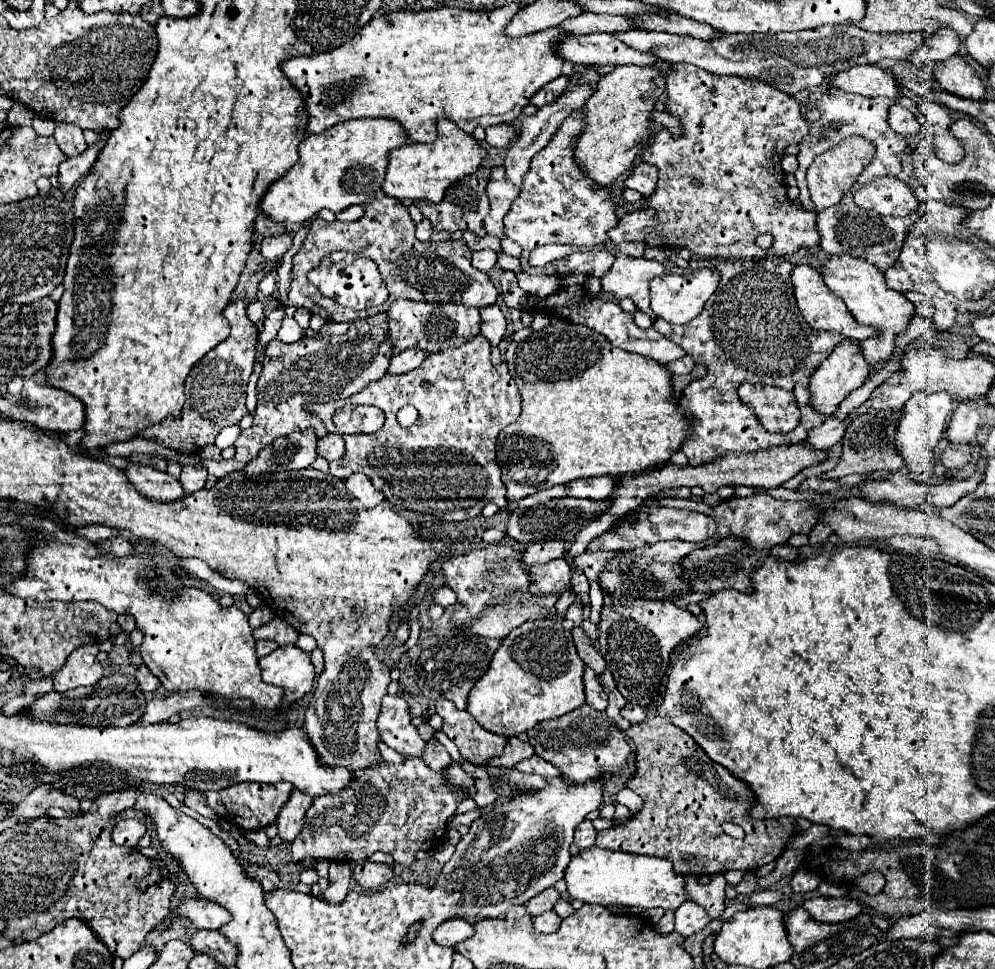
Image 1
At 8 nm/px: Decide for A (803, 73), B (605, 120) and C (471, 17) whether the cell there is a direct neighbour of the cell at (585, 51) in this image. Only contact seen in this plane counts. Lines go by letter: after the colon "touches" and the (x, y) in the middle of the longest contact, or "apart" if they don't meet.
A: touches (637, 49)
B: touches (635, 64)
C: touches (555, 48)

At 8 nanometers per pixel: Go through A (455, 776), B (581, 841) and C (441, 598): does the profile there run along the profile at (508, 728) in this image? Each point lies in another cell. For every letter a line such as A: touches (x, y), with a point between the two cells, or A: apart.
A: apart
B: apart
C: apart

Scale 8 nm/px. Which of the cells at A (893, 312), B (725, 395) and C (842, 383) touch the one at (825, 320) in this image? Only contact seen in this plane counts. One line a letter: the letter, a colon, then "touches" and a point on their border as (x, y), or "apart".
A: touches (848, 308)
B: touches (802, 313)
C: touches (853, 339)

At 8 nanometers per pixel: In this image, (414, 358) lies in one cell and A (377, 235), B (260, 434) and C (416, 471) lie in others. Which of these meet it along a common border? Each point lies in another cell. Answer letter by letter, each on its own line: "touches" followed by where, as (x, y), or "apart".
A: apart
B: touches (390, 361)
C: touches (407, 372)

